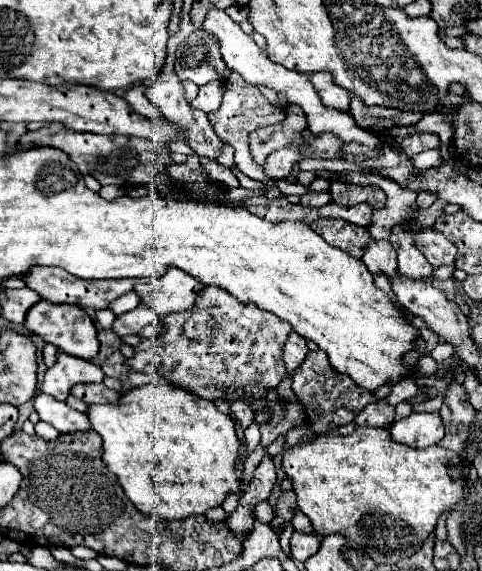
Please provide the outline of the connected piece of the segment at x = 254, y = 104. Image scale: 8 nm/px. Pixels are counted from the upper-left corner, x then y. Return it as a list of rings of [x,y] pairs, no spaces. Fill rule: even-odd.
[[[229,73],[229,77],[225,79],[225,95],[221,101],[221,107],[215,113],[209,113],[209,121],[217,133],[217,137],[221,141],[227,141],[229,145],[233,145],[235,149],[235,165],[243,171],[248,177],[259,177],[265,185],[267,185],[267,199],[279,199],[283,197],[283,193],[277,187],[277,179],[271,179],[265,175],[263,167],[257,165],[249,153],[249,135],[259,127],[269,127],[269,125],[277,125],[285,119],[285,113],[277,107],[273,107],[259,89],[251,89],[251,85],[247,85],[243,81],[243,77],[239,77],[237,73]],[[249,163],[249,165],[247,165]],[[259,171],[259,173],[257,173]]]

